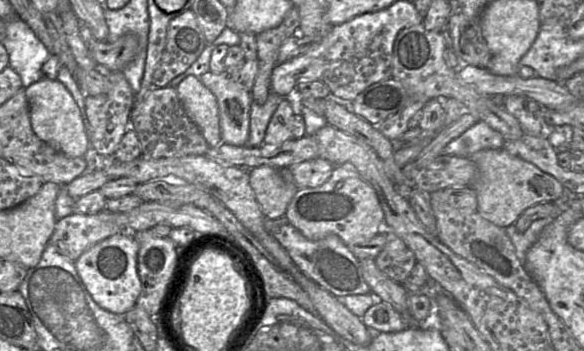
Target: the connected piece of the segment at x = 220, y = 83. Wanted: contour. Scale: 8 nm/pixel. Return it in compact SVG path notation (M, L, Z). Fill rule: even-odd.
M207 72L198 77L215 95L223 143L245 146L249 137L251 92L237 84L227 72Z

